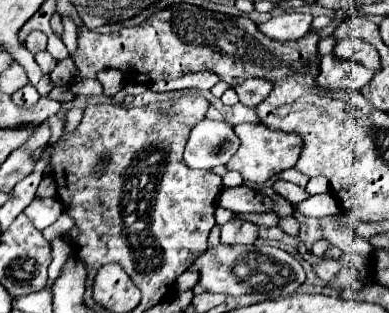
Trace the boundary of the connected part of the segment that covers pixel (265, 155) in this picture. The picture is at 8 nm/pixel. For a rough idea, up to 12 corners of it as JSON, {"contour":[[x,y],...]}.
{"contour":[[237,124],[241,140],[227,168],[247,182],[265,182],[293,168],[297,134],[263,124]]}

